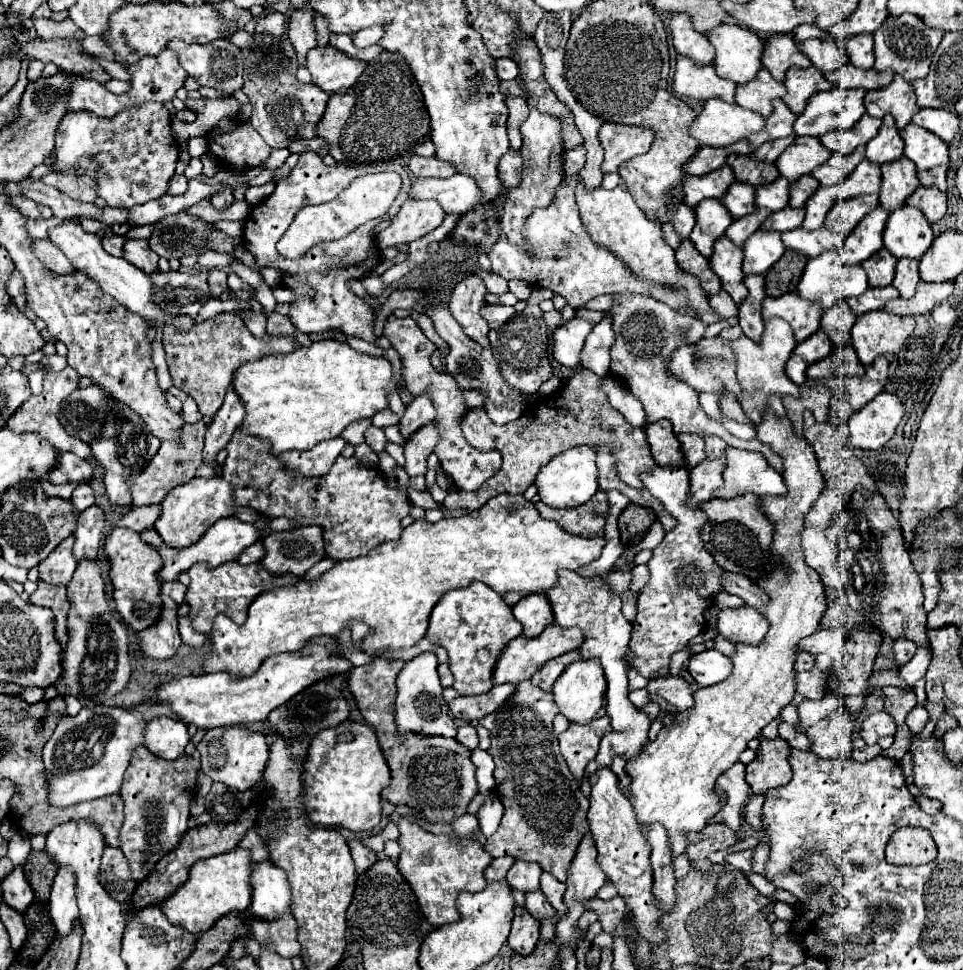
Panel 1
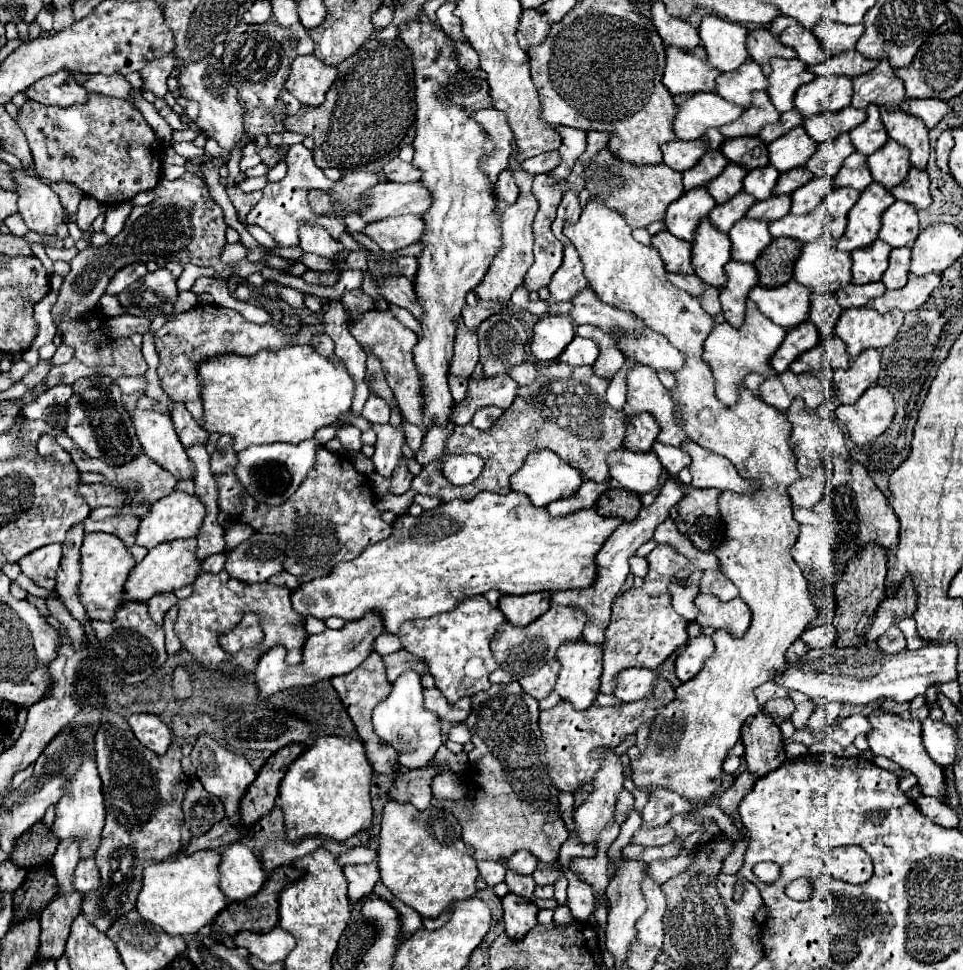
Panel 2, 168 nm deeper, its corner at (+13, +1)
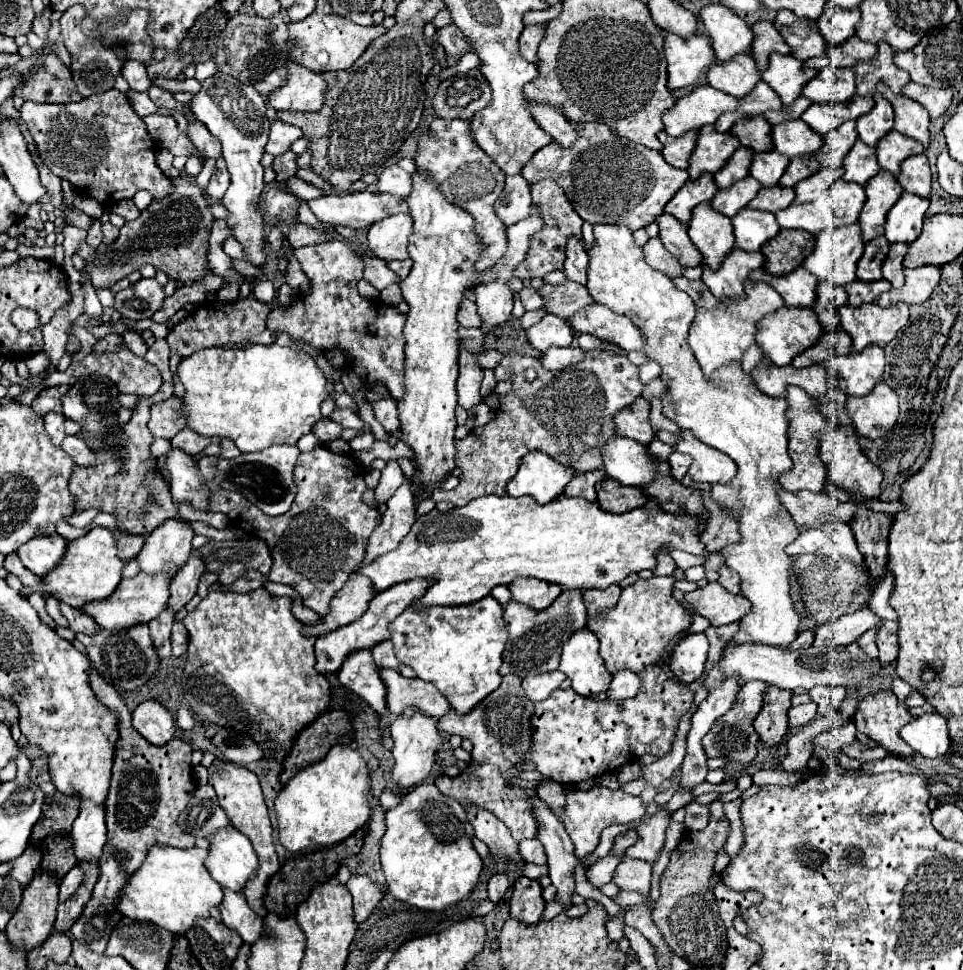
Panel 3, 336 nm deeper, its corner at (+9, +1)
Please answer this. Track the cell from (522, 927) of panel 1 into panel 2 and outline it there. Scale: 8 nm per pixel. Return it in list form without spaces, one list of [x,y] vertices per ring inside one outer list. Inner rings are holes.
[[[507,893],[503,897],[503,911],[505,911],[505,933],[521,941],[529,929],[537,925],[537,913],[539,907],[533,899],[523,899],[515,893]]]

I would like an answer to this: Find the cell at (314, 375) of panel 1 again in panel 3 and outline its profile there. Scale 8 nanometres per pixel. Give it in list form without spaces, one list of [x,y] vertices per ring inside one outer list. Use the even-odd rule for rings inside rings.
[[[279,345],[243,349],[201,349],[181,359],[179,379],[185,385],[187,425],[205,437],[229,437],[241,453],[261,451],[273,443],[295,445],[321,419],[319,407],[329,397],[327,377],[307,353]]]

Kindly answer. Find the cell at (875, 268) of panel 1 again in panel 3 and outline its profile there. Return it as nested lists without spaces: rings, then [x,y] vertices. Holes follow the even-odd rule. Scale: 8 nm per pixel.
[[[883,235],[865,243],[865,251],[857,263],[857,279],[879,281],[883,277],[881,263],[887,259],[887,253],[889,253],[889,241]]]

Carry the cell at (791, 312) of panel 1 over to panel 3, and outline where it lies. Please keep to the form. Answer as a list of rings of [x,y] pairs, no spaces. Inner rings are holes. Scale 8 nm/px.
[[[799,267],[793,273],[783,275],[783,277],[773,277],[773,275],[765,273],[763,269],[757,269],[749,275],[749,279],[753,283],[763,281],[763,283],[771,285],[783,297],[787,307],[799,307],[799,309],[809,307],[811,309],[815,303],[815,297],[817,297],[819,281],[803,267]]]

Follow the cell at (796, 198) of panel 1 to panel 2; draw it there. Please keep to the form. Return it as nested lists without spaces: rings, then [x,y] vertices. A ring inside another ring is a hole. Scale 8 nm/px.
[[[795,167],[791,171],[785,171],[785,173],[781,173],[781,177],[773,189],[773,195],[783,195],[783,193],[791,195],[797,187],[803,187],[811,179],[813,179],[813,173],[807,167]]]

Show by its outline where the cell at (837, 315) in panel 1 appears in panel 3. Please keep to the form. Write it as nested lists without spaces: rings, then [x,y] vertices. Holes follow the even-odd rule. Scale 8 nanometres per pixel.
[[[819,283],[817,287],[817,301],[813,311],[819,317],[819,323],[825,331],[835,331],[839,327],[839,307],[847,303],[847,295],[843,287],[833,287],[829,283]]]

